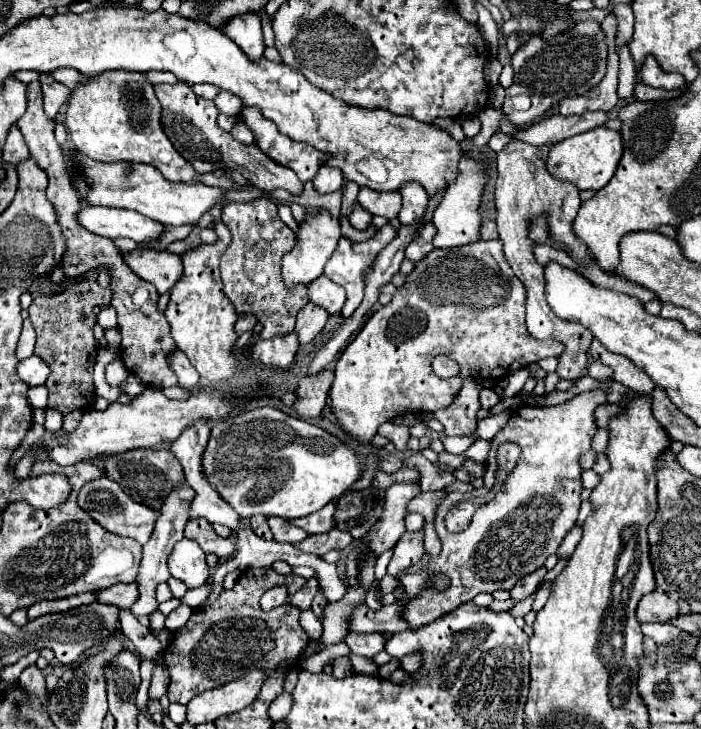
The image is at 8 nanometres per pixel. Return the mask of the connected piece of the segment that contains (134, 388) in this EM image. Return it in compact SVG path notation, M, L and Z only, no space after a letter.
M133 373L127 377L127 387L125 387L125 395L129 395L129 397L137 397L137 395L141 395L143 393L143 389L145 389L145 383L143 381L139 381L139 377L135 377Z

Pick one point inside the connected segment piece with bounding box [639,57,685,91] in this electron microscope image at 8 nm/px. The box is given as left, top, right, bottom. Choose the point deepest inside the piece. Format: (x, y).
(650, 73)

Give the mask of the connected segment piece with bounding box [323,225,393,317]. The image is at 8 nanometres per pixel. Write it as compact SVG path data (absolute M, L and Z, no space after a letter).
M391 225L381 227L379 233L375 233L369 241L363 243L351 243L349 239L341 237L332 256L324 267L324 275L331 281L341 285L347 291L347 301L343 307L343 317L351 317L351 313L361 305L363 301L363 281L361 271L371 265L379 253L393 237Z

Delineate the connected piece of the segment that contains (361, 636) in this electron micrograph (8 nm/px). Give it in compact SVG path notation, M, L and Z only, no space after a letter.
M349 633L345 637L345 643L349 645L353 655L361 657L373 657L385 647L385 639L381 633Z

